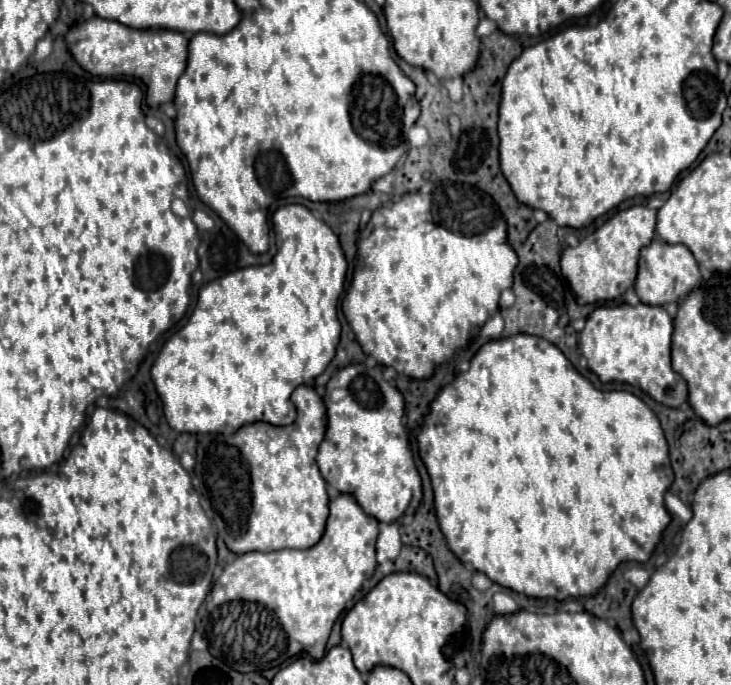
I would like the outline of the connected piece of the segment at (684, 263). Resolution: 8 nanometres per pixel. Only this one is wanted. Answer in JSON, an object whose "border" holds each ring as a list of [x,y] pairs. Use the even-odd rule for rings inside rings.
{"border":[[[653,239],[647,247],[641,249],[633,289],[643,303],[665,305],[665,303],[681,301],[695,287],[695,281],[699,279],[701,279],[701,273],[699,273],[697,261],[685,245],[671,245],[671,243]]]}

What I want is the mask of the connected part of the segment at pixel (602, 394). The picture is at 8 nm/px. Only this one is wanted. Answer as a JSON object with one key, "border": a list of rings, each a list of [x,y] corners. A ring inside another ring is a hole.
{"border":[[[517,333],[503,339],[485,343],[471,359],[469,369],[459,373],[449,385],[443,385],[437,397],[429,405],[429,413],[423,419],[421,433],[417,435],[419,455],[429,471],[435,493],[435,515],[439,527],[447,539],[449,549],[475,571],[485,573],[493,583],[523,593],[527,597],[589,597],[599,591],[611,571],[621,561],[645,563],[653,553],[661,531],[669,525],[671,517],[663,505],[663,493],[673,481],[669,449],[655,413],[629,391],[599,391],[589,379],[585,379],[561,349],[537,335]]]}

